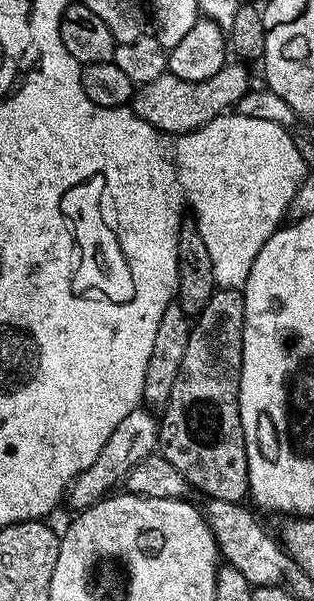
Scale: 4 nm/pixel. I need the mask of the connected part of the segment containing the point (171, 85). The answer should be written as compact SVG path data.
M227 63L223 69L201 82L183 82L171 73L162 73L153 83L138 86L133 98L135 114L145 123L168 135L182 135L197 131L215 117L222 117L232 107L238 106L239 100L249 92L253 82L247 74L248 66L243 63Z

